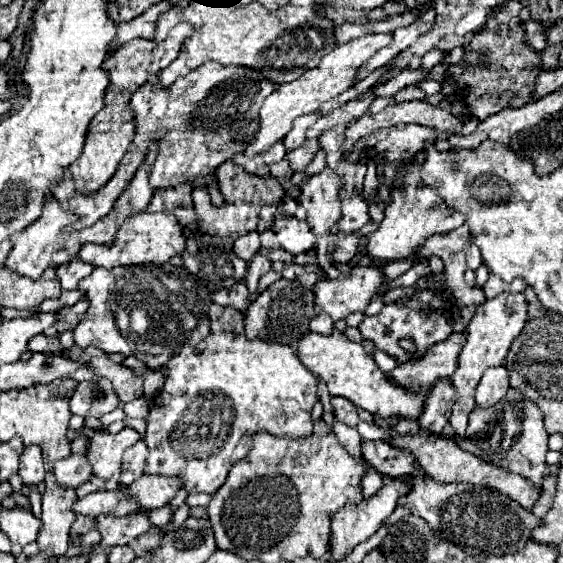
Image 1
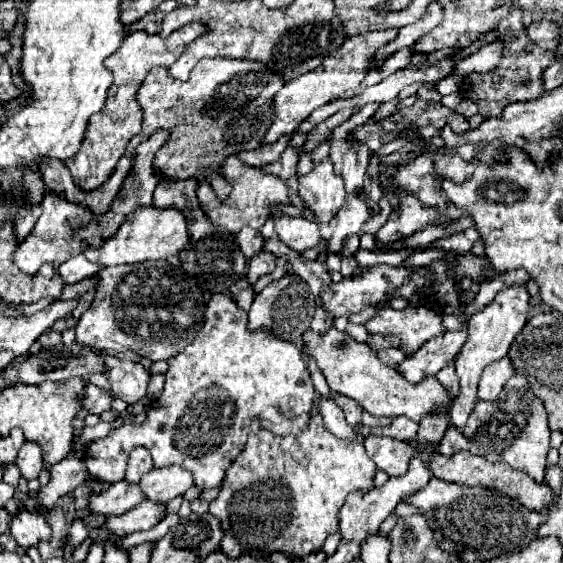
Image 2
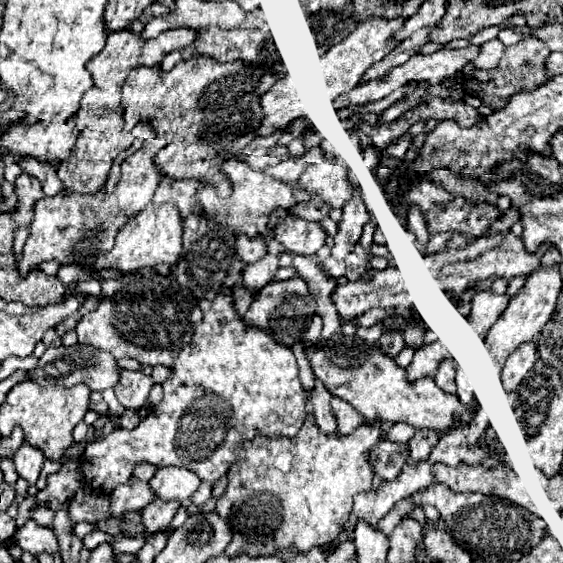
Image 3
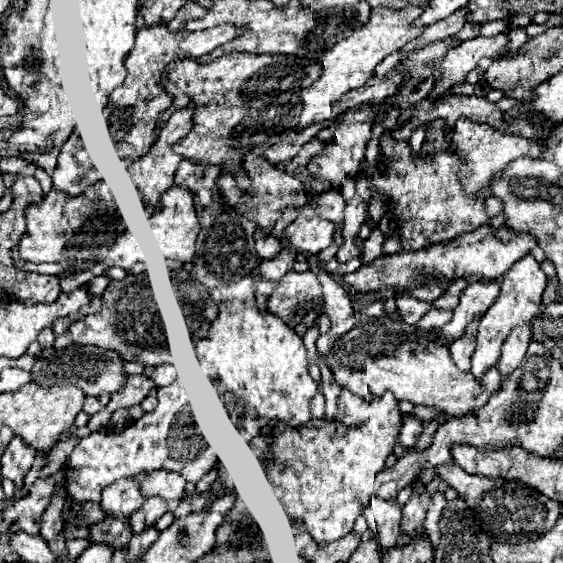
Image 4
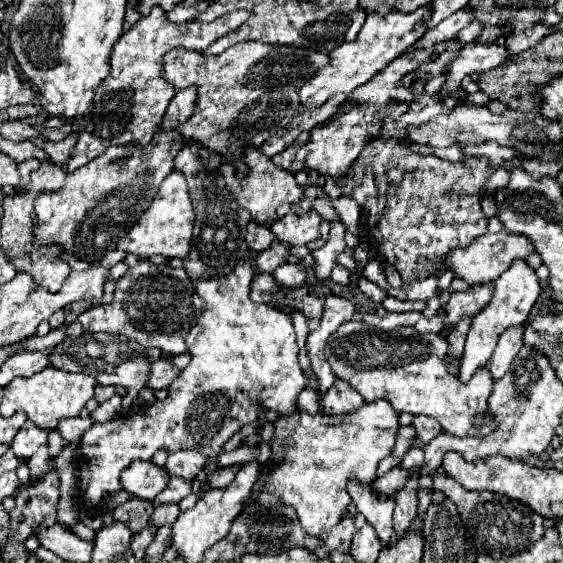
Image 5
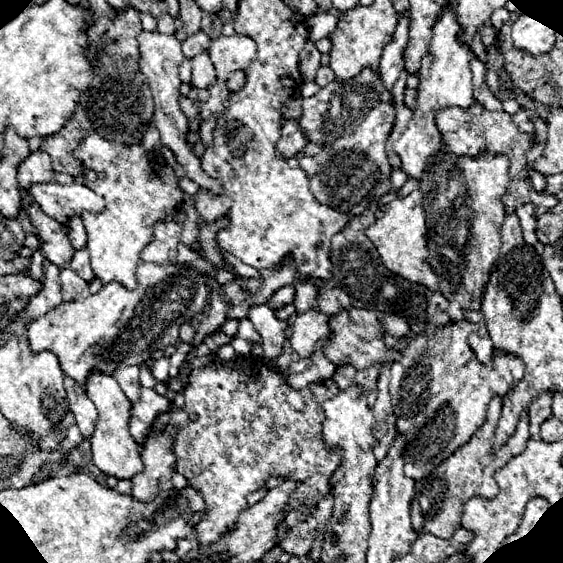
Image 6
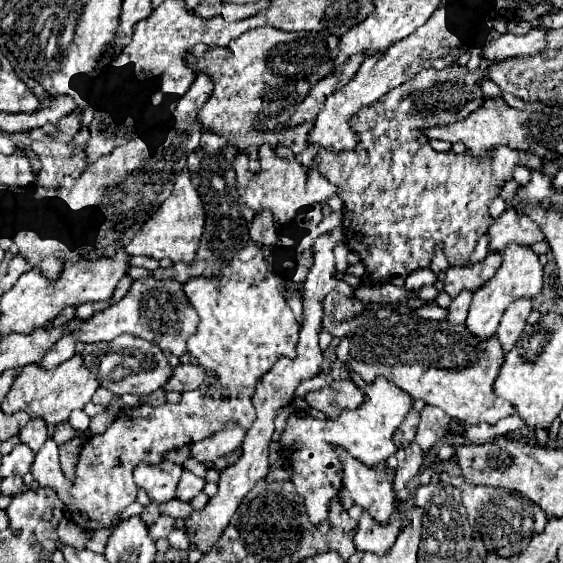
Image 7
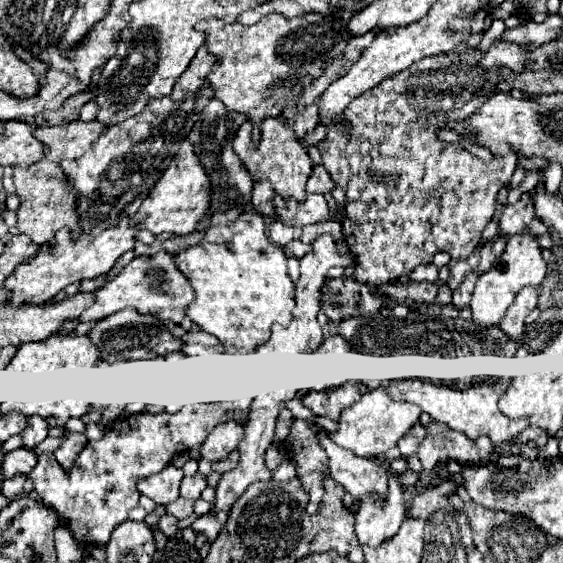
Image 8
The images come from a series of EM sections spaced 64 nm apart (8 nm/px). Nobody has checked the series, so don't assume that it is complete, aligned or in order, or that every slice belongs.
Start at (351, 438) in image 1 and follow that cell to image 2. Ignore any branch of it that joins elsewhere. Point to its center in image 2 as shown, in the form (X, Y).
(334, 419)

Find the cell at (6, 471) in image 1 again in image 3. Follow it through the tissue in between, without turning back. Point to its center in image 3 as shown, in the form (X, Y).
(8, 446)

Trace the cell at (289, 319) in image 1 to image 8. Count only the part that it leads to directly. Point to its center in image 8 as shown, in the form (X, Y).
(297, 248)

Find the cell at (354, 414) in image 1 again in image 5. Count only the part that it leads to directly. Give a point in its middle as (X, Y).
(341, 398)

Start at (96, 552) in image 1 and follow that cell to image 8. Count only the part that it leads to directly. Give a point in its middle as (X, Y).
(132, 545)

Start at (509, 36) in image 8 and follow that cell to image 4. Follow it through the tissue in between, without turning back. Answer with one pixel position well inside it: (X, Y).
(456, 66)

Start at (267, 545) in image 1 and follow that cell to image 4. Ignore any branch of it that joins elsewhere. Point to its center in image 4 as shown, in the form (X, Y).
(322, 474)

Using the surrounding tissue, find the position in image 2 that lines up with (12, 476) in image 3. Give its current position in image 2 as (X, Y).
(12, 470)

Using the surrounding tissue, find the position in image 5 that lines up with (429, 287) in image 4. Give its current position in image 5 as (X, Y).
(418, 298)

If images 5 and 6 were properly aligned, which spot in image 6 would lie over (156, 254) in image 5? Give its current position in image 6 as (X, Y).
(388, 209)

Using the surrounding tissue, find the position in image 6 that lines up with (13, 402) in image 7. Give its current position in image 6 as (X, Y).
(385, 7)

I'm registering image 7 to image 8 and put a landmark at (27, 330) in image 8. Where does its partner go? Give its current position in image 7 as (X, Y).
(29, 350)

